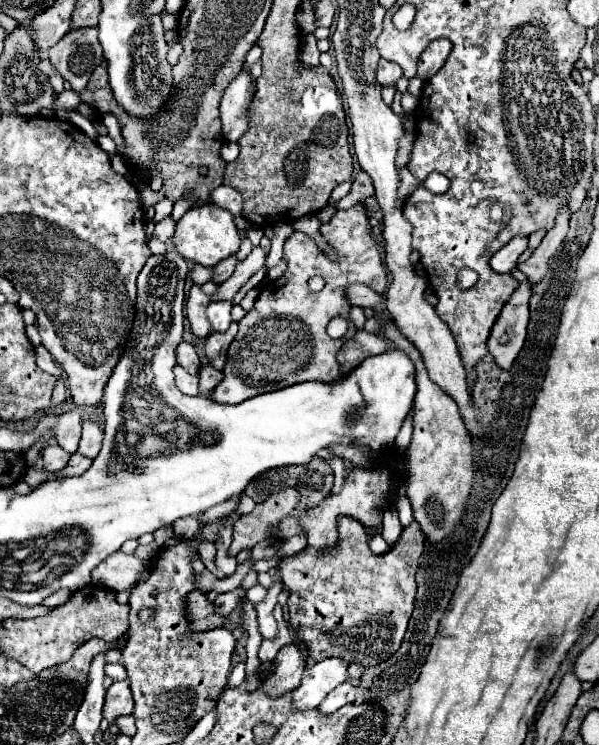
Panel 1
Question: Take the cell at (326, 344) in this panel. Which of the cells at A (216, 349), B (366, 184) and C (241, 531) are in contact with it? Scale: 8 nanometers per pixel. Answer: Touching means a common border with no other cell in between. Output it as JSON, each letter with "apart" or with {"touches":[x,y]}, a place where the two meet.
{"A":{"touches":[229,346]},"B":{"touches":[352,206]},"C":"apart"}

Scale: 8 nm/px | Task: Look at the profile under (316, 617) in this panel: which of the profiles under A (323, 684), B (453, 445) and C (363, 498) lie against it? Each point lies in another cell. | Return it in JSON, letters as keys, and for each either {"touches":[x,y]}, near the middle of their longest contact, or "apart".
{"A":{"touches":[329,658]},"B":{"touches":[420,528]},"C":{"touches":[337,534]}}

